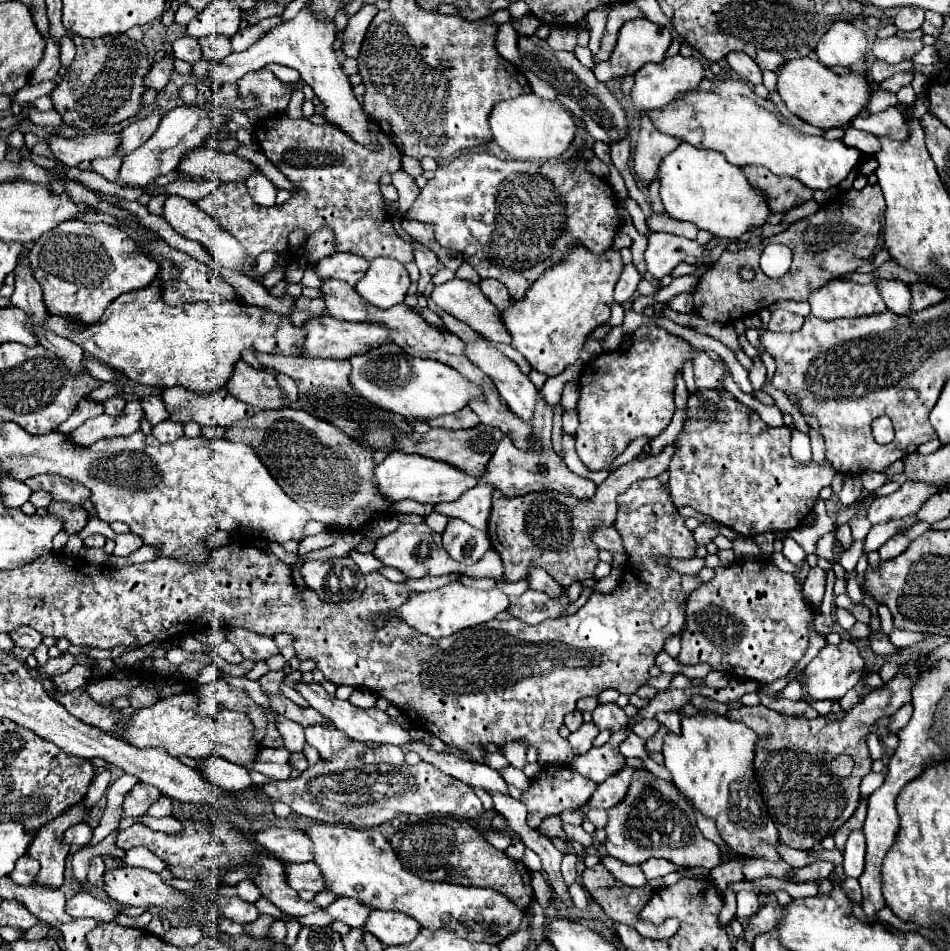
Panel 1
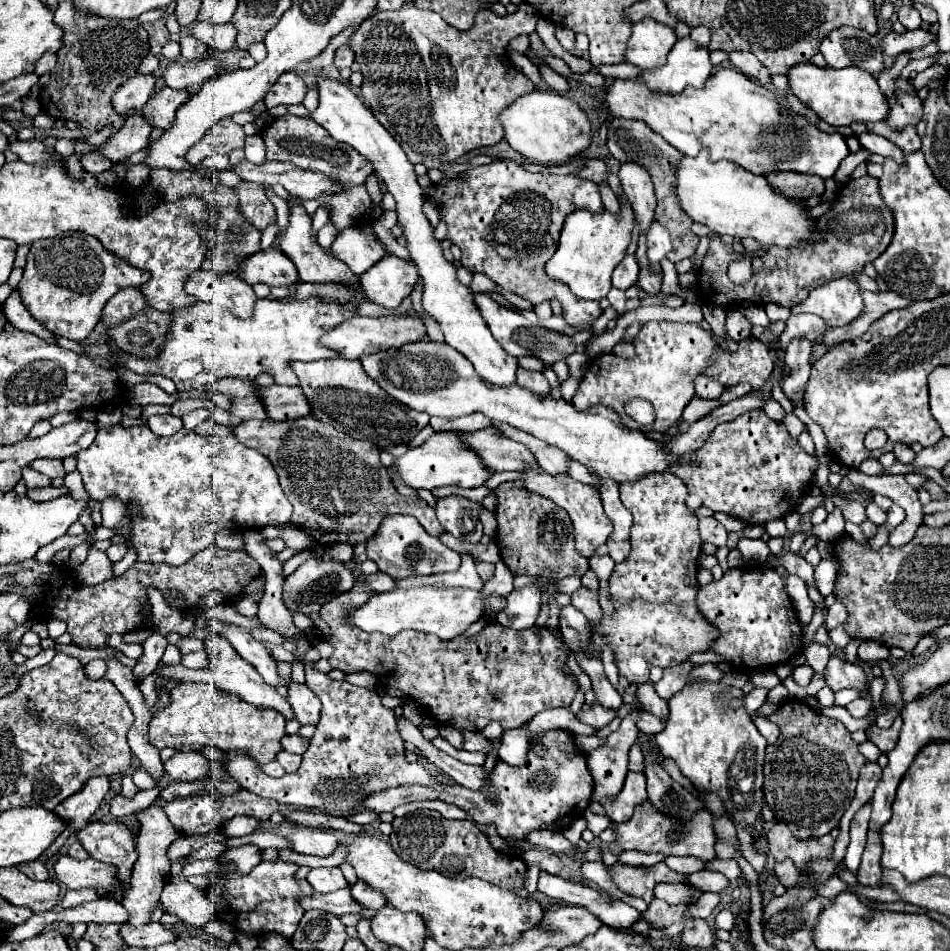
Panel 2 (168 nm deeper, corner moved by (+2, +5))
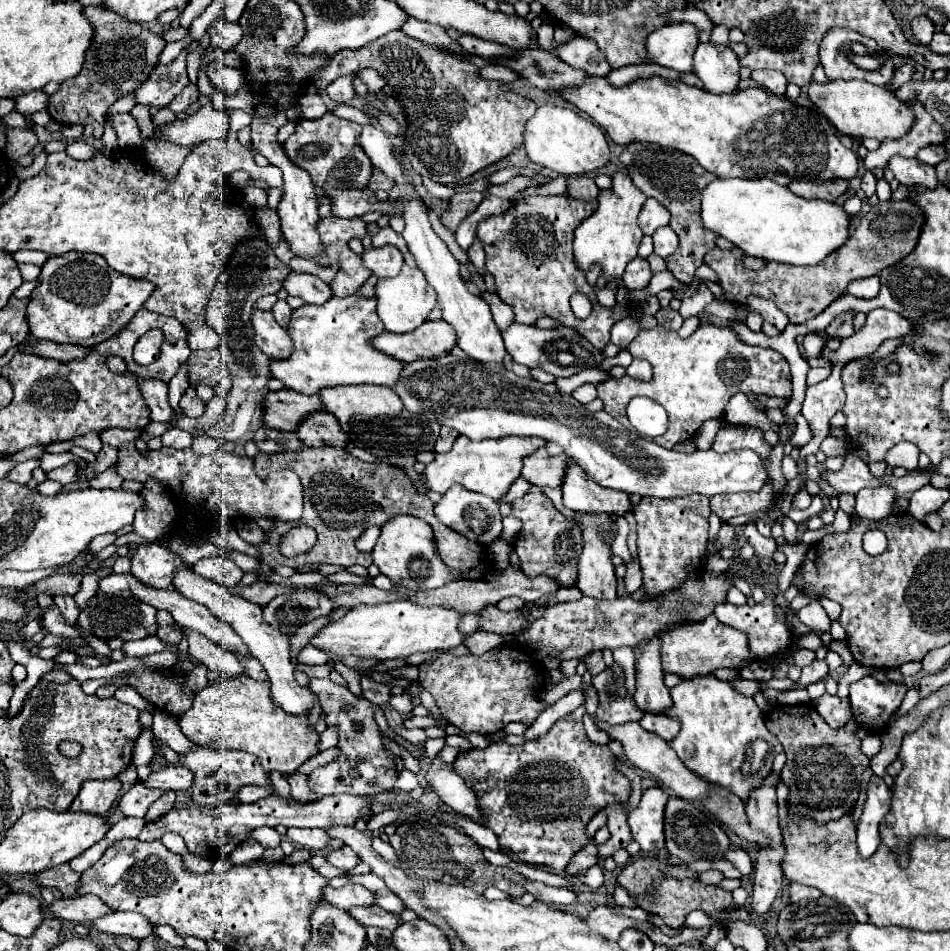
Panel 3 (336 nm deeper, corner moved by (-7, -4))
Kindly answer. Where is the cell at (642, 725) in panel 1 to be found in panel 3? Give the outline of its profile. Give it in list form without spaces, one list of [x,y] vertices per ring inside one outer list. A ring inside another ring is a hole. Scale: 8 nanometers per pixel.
[[[644,715],[642,719],[640,719],[640,725],[646,729],[646,731],[650,731],[650,733],[656,733],[656,735],[660,735],[662,739],[666,739],[666,741],[672,741],[676,735],[678,735],[678,731],[680,731],[680,721],[678,719],[672,719],[672,717],[668,717],[668,715]]]

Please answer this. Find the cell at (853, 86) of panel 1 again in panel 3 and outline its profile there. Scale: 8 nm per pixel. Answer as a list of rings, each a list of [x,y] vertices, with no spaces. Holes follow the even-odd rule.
[[[812,81],[808,87],[808,97],[830,119],[830,123],[848,137],[874,137],[878,141],[898,139],[906,135],[914,123],[914,111],[910,103],[900,101],[888,87],[872,85],[868,81]]]

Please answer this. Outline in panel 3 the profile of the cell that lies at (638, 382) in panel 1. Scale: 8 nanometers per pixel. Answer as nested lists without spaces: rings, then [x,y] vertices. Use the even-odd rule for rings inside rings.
[[[708,323],[708,325],[700,325],[692,333],[692,337],[680,339],[678,333],[666,331],[664,327],[658,325],[652,331],[640,331],[627,349],[634,358],[646,359],[654,367],[652,379],[650,381],[638,381],[638,379],[632,379],[632,377],[622,377],[622,379],[610,377],[602,383],[596,383],[598,399],[602,399],[604,411],[610,413],[612,417],[616,417],[628,429],[632,429],[632,425],[626,417],[626,405],[630,403],[632,397],[646,395],[646,397],[658,401],[666,409],[668,419],[670,419],[670,429],[666,431],[664,437],[660,437],[662,445],[668,447],[668,449],[672,449],[676,443],[692,439],[694,433],[700,429],[700,425],[706,419],[722,417],[728,399],[732,395],[736,395],[738,391],[742,391],[742,393],[752,391],[752,393],[762,393],[762,395],[768,395],[768,397],[790,397],[790,393],[792,393],[788,361],[774,349],[762,349],[762,347],[752,347],[752,345],[742,343],[730,327],[716,327],[716,325]]]

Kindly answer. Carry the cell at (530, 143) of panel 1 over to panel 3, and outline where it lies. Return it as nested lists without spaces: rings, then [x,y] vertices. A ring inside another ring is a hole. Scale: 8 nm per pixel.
[[[546,103],[536,109],[534,117],[526,123],[524,147],[532,163],[538,163],[556,175],[586,175],[604,167],[610,159],[608,141],[598,125],[594,125],[588,117],[584,119],[580,113],[568,107],[560,107],[554,103]]]

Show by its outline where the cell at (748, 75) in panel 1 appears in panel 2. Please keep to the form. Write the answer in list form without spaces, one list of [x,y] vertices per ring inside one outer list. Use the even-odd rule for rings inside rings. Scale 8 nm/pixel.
[[[735,50],[735,52],[729,52],[729,62],[741,70],[743,74],[747,74],[749,78],[757,80],[761,86],[769,84],[771,82],[771,74],[767,72],[767,68],[763,64],[759,64],[759,60],[749,54],[747,50]]]

